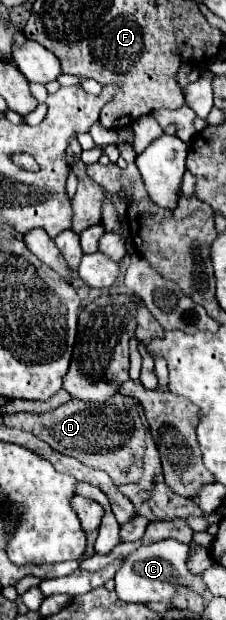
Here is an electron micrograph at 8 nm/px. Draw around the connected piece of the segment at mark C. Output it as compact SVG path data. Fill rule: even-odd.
M164 539L148 547L140 547L134 551L124 565L118 569L114 581L116 581L116 593L122 601L130 603L148 603L148 601L158 601L158 603L168 603L172 595L180 587L190 587L196 593L206 593L206 585L202 577L192 575L186 567L186 557L188 557L188 545L182 545L174 539Z

